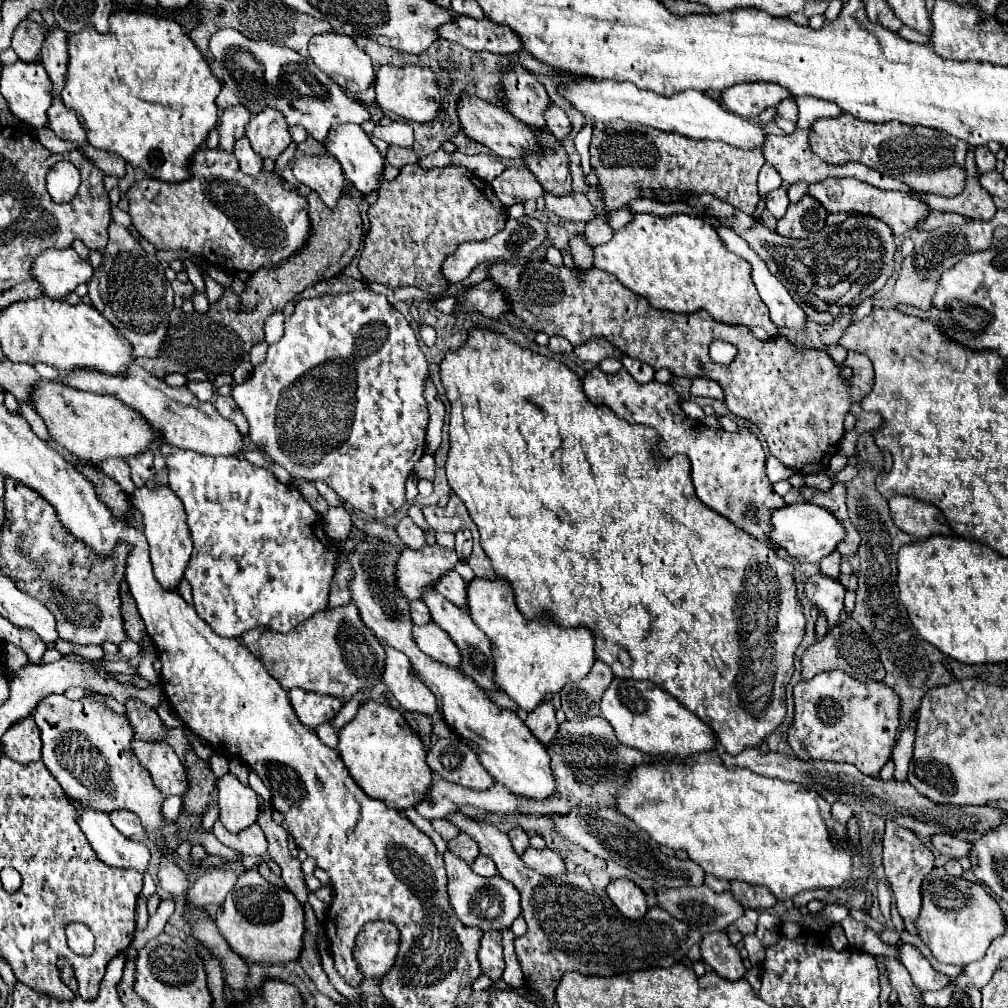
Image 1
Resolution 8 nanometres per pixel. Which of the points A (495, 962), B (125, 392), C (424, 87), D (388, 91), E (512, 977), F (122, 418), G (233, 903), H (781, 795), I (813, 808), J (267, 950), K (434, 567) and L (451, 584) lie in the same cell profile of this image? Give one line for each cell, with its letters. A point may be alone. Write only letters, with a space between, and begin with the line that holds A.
A
B
C D
E
F
G J
H I
K
L

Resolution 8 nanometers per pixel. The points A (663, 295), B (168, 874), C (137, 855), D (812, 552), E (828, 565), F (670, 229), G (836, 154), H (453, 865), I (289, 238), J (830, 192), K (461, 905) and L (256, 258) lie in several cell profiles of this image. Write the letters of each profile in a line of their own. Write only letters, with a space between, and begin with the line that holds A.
A F
B
C
D
E
G
H K
I L
J

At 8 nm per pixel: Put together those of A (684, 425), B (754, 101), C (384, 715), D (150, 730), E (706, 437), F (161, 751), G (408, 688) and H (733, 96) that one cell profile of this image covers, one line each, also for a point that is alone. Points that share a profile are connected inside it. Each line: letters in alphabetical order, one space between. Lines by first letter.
A E
B H
C
D
F
G

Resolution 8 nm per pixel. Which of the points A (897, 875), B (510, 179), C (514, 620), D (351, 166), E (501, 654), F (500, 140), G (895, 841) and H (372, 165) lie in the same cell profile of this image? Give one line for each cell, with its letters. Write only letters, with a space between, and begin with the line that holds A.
A G
B
C E
D H
F

